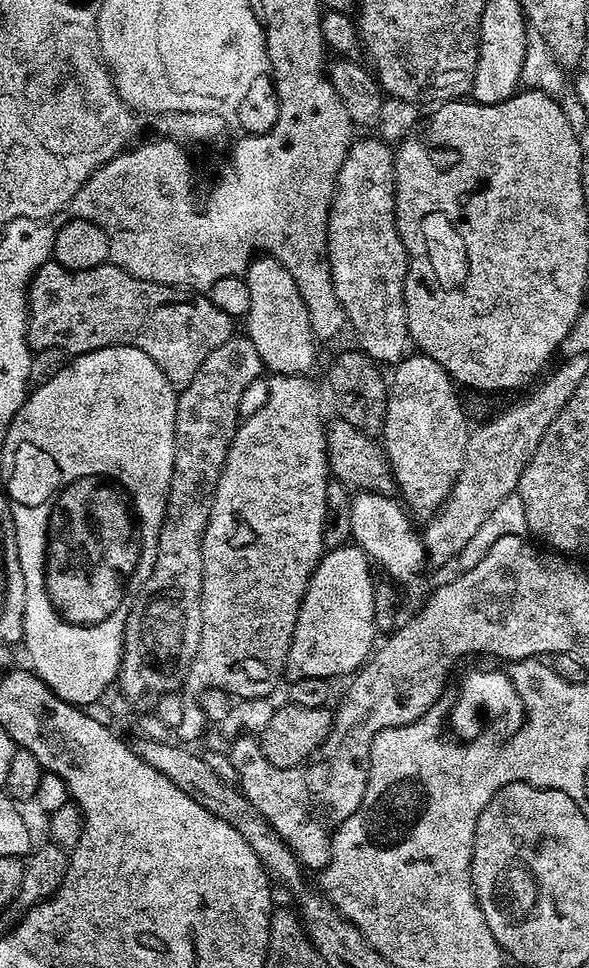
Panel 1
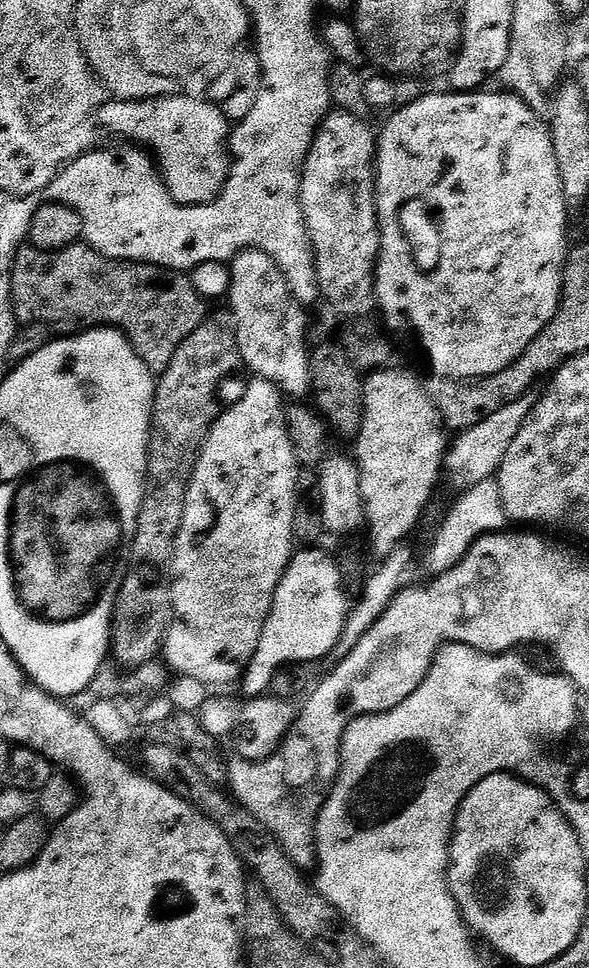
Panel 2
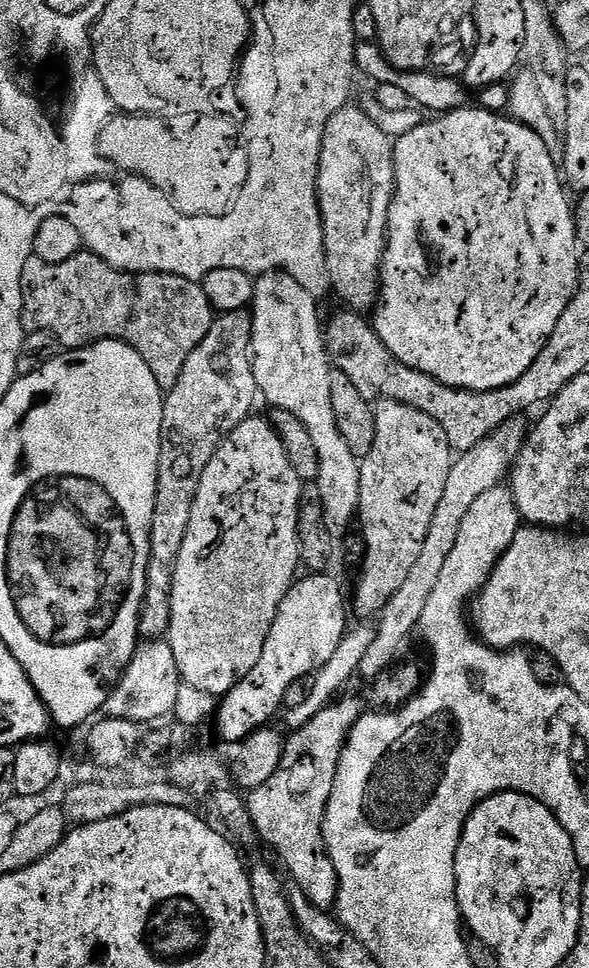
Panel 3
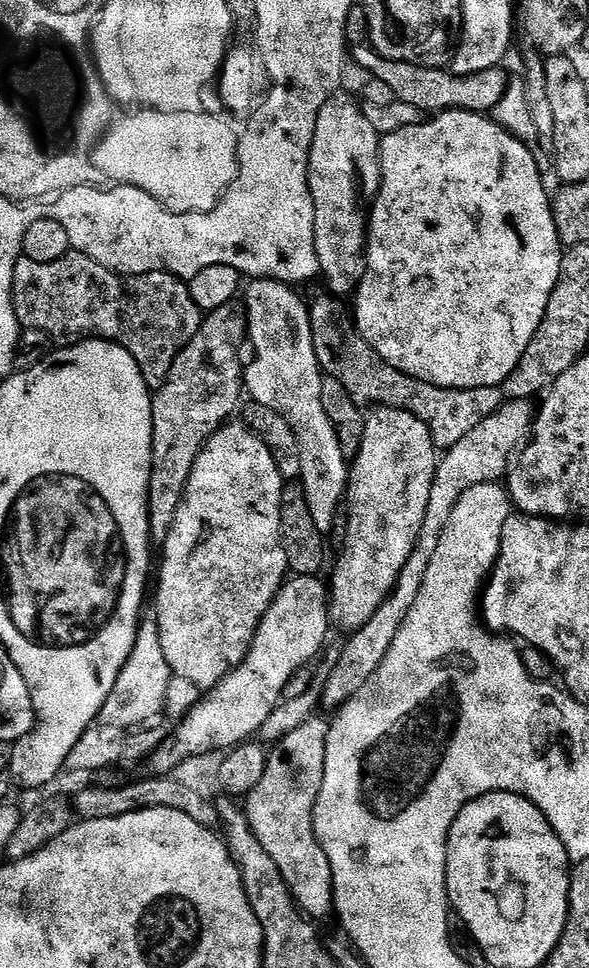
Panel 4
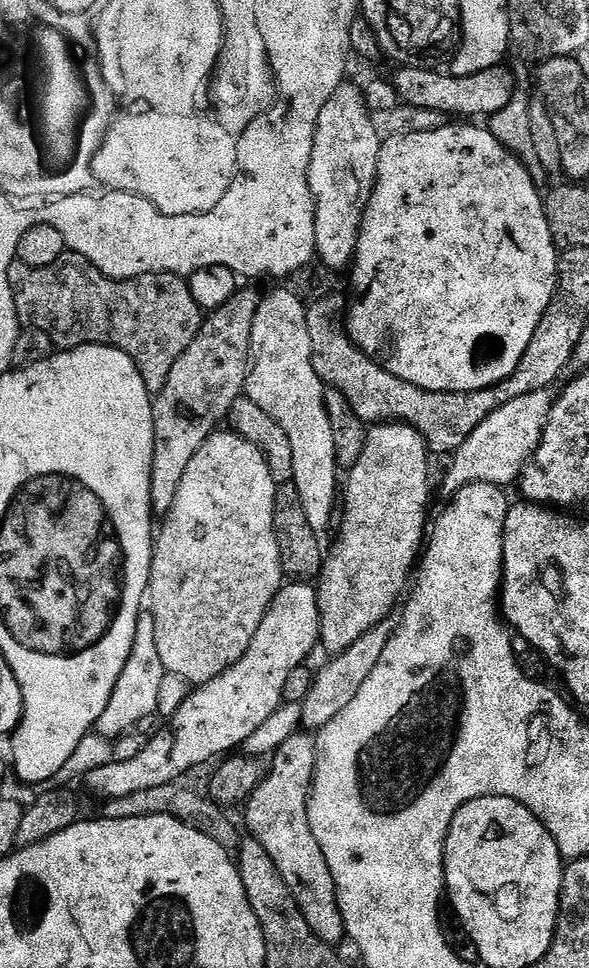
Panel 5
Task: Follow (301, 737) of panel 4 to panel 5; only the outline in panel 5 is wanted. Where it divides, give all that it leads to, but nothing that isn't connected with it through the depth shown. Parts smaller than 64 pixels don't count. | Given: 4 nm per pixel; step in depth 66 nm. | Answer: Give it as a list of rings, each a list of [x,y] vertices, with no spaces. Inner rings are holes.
[[[303,735],[290,737],[271,757],[272,769],[267,769],[266,775],[249,797],[243,809],[244,820],[252,831],[249,832],[251,839],[257,840],[274,866],[278,866],[278,874],[282,874],[312,933],[324,944],[340,946],[340,943],[345,943],[346,933],[342,914],[338,910],[334,880],[308,822],[308,798],[315,772],[316,742],[311,735]]]

